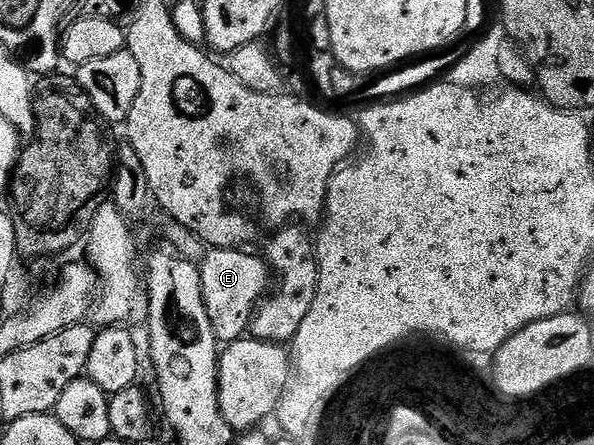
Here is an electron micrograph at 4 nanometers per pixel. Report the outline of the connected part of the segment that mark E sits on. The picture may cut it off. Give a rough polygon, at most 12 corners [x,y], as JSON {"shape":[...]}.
{"shape":[[210,248],[200,260],[212,334],[243,339],[272,288],[261,255]]}

